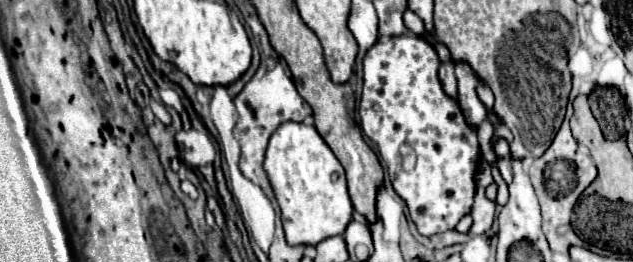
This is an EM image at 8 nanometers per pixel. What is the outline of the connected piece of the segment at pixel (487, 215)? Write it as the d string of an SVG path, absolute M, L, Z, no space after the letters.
M481 187L475 191L475 203L471 207L471 217L473 217L473 225L469 231L471 235L483 235L493 225L495 203L485 197L485 189L481 189Z

